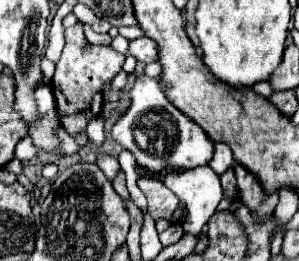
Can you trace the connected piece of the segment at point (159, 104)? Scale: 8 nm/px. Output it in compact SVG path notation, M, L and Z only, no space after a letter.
M137 76L131 88L131 108L115 122L113 138L137 158L137 164L161 172L165 168L195 168L205 166L213 156L213 142L203 134L193 120L185 118L163 94L157 78Z

